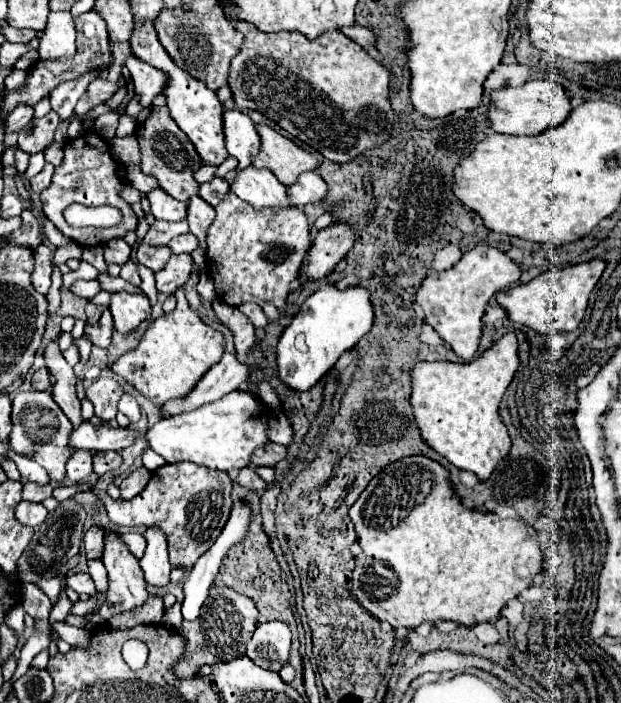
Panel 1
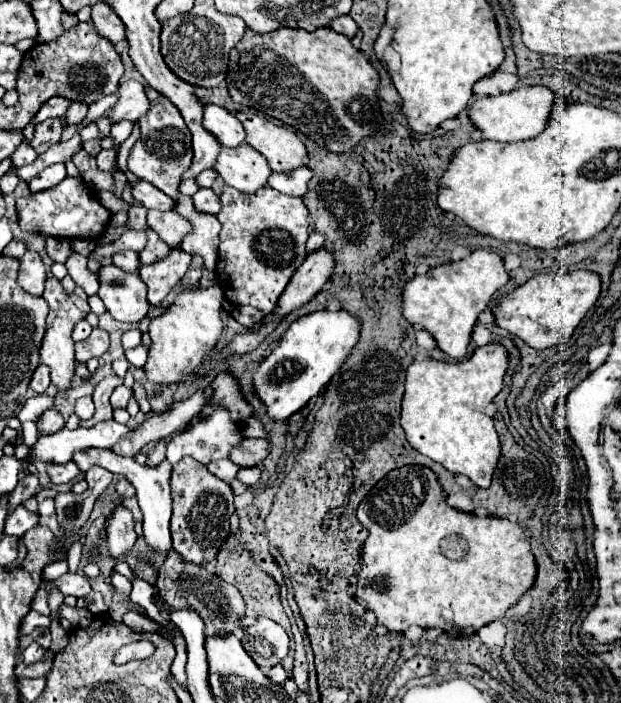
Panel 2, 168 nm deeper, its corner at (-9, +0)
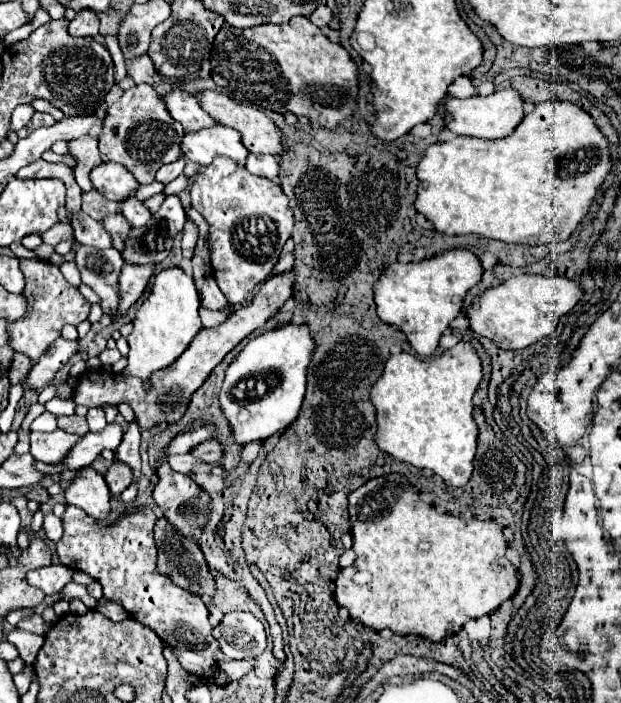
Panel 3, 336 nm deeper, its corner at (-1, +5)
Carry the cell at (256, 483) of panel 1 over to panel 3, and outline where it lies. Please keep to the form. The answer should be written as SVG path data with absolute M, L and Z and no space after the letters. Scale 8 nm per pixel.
M173 454L173 456L167 456L167 464L171 466L171 470L177 470L181 474L189 474L191 468L199 464L199 460L191 454Z

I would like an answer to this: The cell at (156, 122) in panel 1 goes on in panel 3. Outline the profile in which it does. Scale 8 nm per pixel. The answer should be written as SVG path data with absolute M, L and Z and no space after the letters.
M139 84L123 92L123 96L107 108L103 132L99 136L99 150L111 162L125 166L139 184L151 184L157 168L175 162L181 156L179 138L185 136L181 124L171 120L161 96L149 84Z

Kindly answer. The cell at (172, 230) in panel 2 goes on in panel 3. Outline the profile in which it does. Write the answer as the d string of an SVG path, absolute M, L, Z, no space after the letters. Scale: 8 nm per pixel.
M135 196L123 200L119 204L119 208L121 208L121 214L125 216L125 220L129 220L131 226L143 226L143 224L147 224L151 220L151 212Z

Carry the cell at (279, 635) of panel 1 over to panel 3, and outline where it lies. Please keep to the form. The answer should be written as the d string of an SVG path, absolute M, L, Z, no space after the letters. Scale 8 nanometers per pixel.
M247 612L225 614L223 620L213 628L219 640L219 650L231 660L253 660L267 644L267 634L263 624Z

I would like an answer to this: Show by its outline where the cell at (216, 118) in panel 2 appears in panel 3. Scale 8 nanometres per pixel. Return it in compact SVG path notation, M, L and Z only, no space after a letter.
M173 90L167 96L163 96L163 102L165 102L167 110L171 112L171 118L177 120L179 124L183 124L185 132L197 132L201 128L215 124L215 120L207 112L203 112L197 98L189 92Z

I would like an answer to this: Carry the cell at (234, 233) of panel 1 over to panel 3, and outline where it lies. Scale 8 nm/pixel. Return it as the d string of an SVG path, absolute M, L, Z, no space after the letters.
M217 156L193 178L191 204L209 224L213 278L227 302L237 306L247 292L271 274L283 244L291 236L293 212L289 200L277 182L255 176L245 168L237 168L229 158Z

